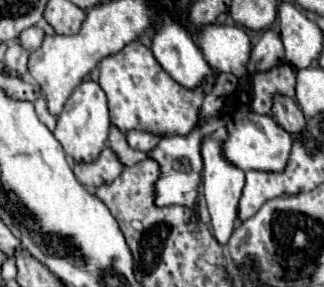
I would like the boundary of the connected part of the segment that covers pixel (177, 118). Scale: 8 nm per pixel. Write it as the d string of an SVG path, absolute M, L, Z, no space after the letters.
M141 42L127 44L121 52L101 60L99 72L99 86L109 100L111 124L117 126L123 134L127 134L129 130L147 130L165 136L187 136L197 126L203 104L203 88L193 92L181 88L161 68L153 52Z

